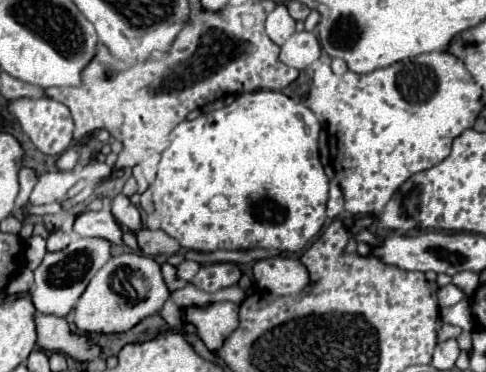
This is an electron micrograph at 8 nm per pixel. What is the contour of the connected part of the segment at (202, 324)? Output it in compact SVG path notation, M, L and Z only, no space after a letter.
M214 302L208 308L191 306L183 311L183 321L194 324L208 350L218 350L224 340L238 328L238 304Z

